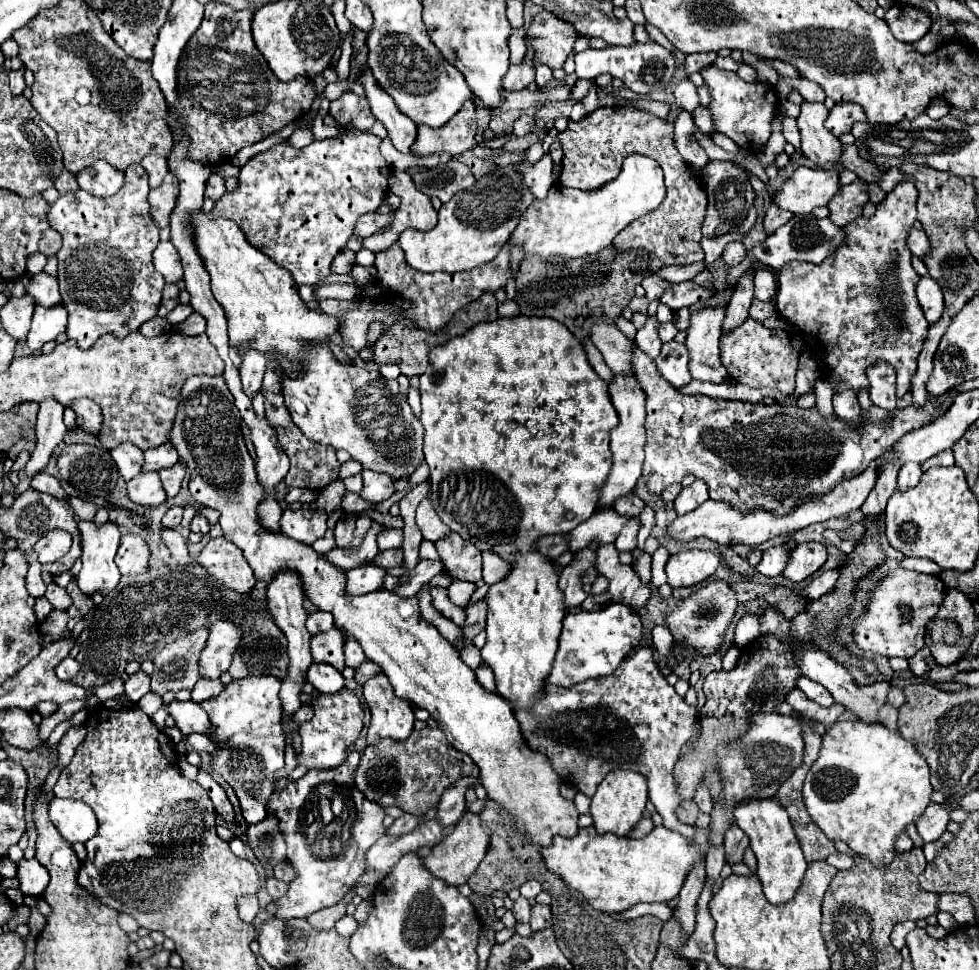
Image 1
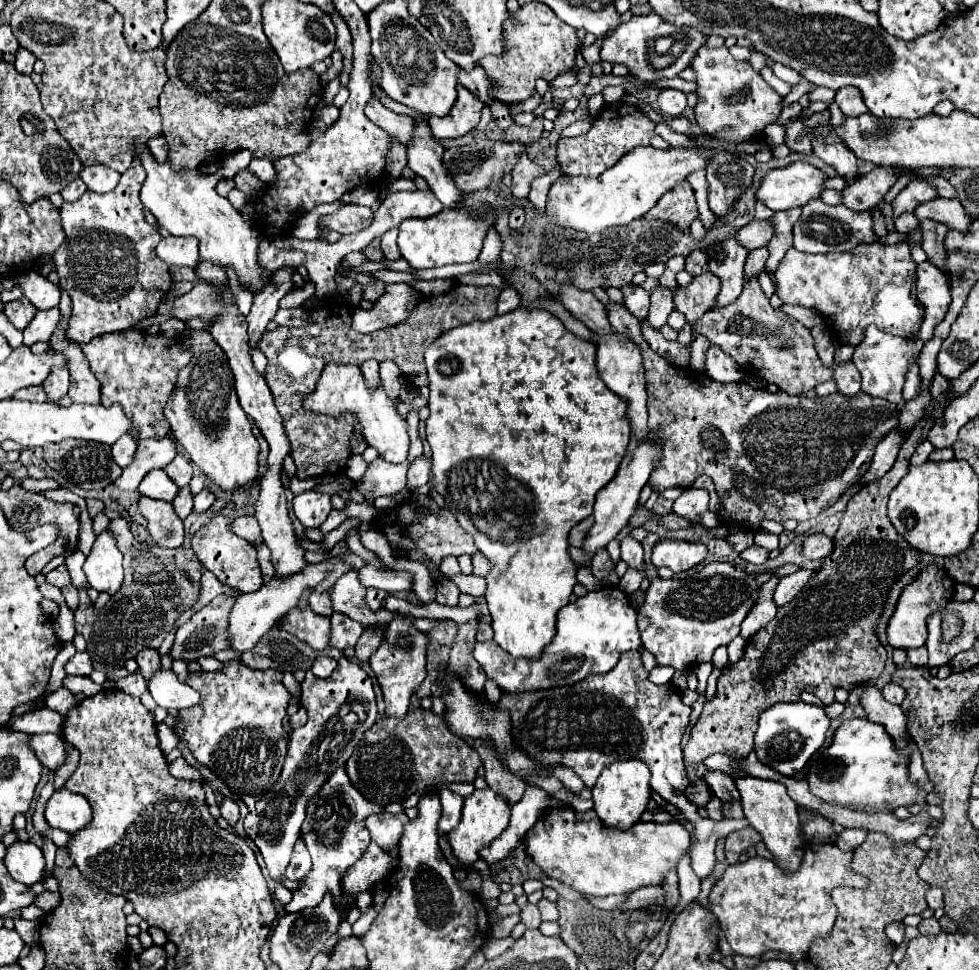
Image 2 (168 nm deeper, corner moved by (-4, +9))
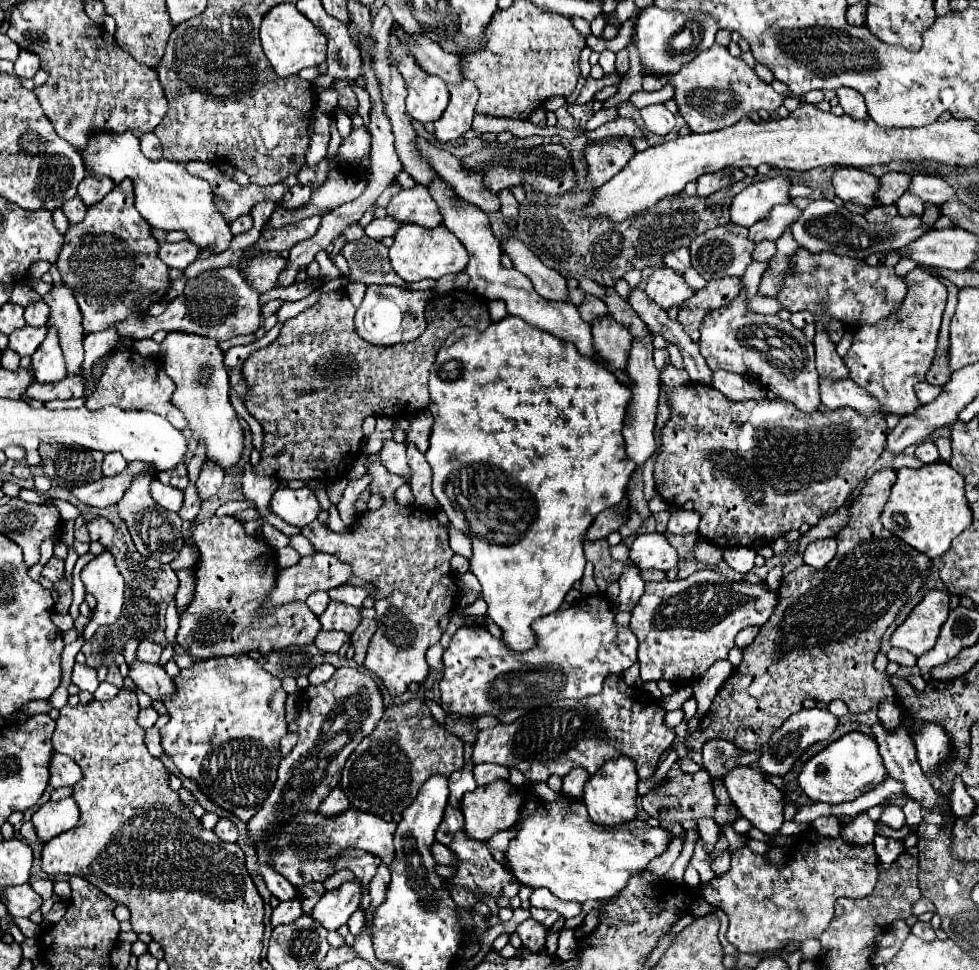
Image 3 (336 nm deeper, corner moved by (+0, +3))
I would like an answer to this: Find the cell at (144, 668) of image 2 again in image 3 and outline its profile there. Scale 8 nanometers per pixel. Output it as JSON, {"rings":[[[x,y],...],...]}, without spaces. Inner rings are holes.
{"rings":[[[144,639],[144,641],[140,643],[140,647],[138,647],[136,657],[138,657],[140,661],[146,661],[146,663],[158,663],[160,653],[162,653],[162,645]]]}

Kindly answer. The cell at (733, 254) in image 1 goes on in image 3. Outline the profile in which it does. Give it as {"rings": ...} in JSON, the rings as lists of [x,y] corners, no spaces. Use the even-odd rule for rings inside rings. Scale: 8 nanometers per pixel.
{"rings":[[[792,203],[778,205],[774,209],[770,209],[770,213],[766,215],[766,219],[760,219],[758,223],[754,223],[748,229],[748,237],[754,243],[760,243],[764,239],[776,241],[782,235],[782,231],[786,231],[786,227],[790,227],[794,221],[798,221],[800,213],[802,211],[796,205],[792,205]]]}

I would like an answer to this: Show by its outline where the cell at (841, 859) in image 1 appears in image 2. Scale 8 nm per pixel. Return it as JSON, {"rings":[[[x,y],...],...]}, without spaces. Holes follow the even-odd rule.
{"rings":[[[844,829],[836,839],[836,847],[842,851],[854,851],[864,839],[866,839],[866,829]]]}

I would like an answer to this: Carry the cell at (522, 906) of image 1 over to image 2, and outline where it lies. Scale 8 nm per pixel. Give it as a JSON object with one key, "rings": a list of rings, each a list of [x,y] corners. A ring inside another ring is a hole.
{"rings":[[[526,903],[526,907],[522,907],[522,923],[528,927],[528,929],[538,929],[538,925],[542,923],[540,919],[540,913],[538,913],[538,907],[532,905],[532,903]]]}

